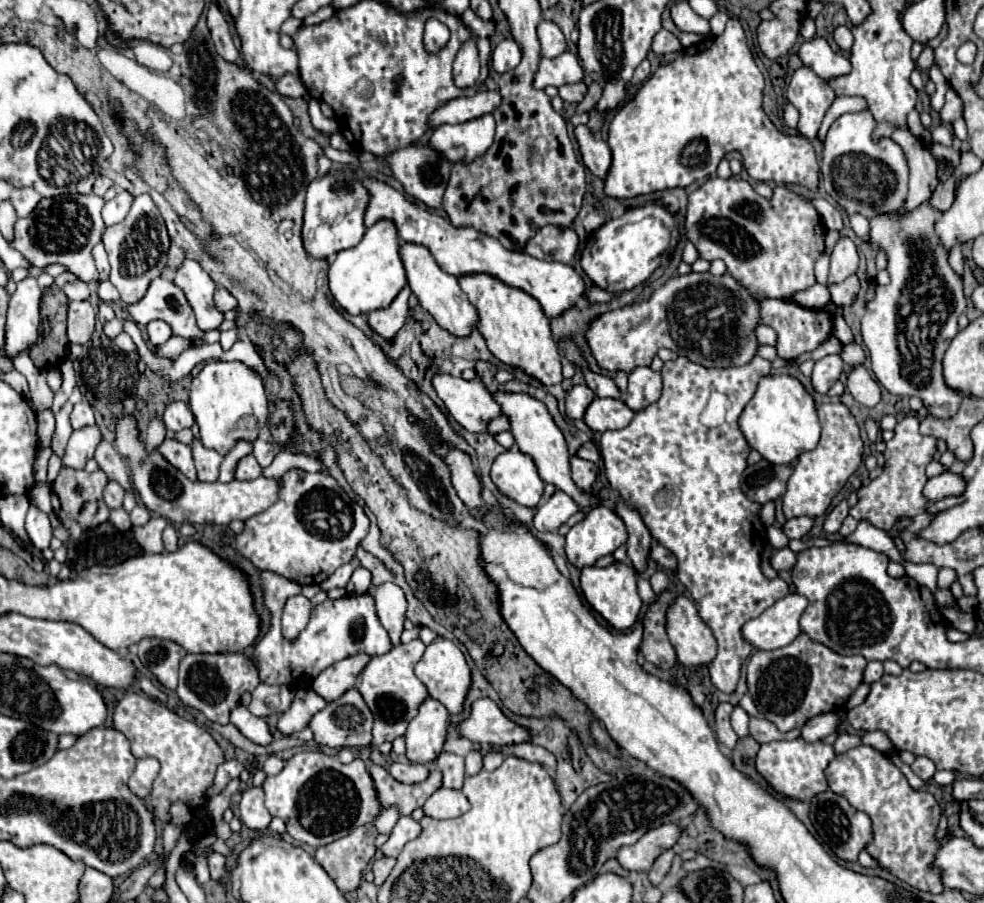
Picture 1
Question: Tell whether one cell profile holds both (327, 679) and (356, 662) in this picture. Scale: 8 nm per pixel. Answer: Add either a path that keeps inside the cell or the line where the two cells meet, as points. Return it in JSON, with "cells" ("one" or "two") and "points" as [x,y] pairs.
{"cells":"one","points":[[343,671]]}

